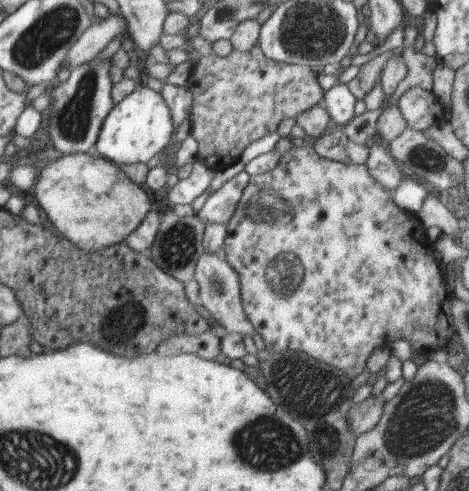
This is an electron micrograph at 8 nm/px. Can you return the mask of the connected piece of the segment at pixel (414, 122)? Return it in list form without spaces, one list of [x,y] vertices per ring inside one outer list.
[[[412,87],[404,91],[397,107],[409,128],[420,132],[445,122],[444,107],[432,91],[422,87]]]

